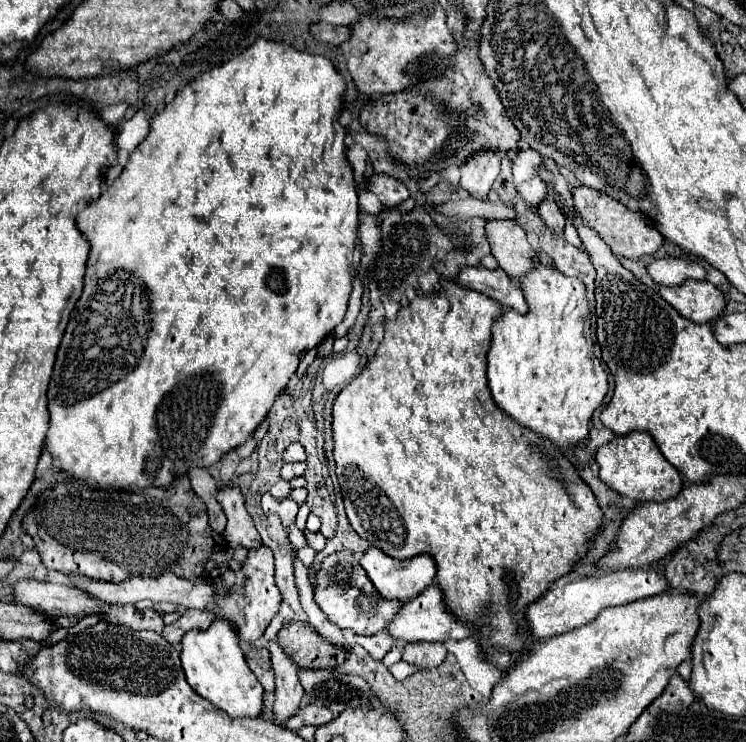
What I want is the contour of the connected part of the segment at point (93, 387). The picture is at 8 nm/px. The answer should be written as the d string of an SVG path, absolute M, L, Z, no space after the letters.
M258 39L254 41L244 53L232 57L230 61L226 61L220 67L214 67L210 71L204 71L202 75L198 75L196 79L192 79L176 97L172 103L168 103L158 115L154 115L152 125L150 125L150 133L146 135L146 139L136 147L136 151L130 155L128 165L124 167L124 171L120 173L120 177L108 187L104 189L104 193L90 203L84 211L78 213L78 227L80 231L88 237L92 249L88 255L88 263L86 263L86 277L84 277L84 293L78 299L70 323L66 327L66 333L62 337L60 349L58 349L58 357L56 357L56 365L54 365L54 373L52 373L52 381L48 387L48 409L50 409L50 429L48 429L48 437L46 437L46 449L50 451L50 455L54 459L60 461L60 469L68 471L70 475L74 475L76 479L86 479L88 483L98 483L100 489L124 489L128 485L138 485L138 487L168 487L174 477L178 473L188 473L188 469L192 467L208 467L214 465L216 461L220 461L228 451L236 449L238 445L242 445L252 433L254 429L262 423L262 419L266 417L266 413L270 411L272 403L276 401L276 397L284 391L284 387L288 385L290 377L294 375L300 357L318 347L320 341L324 337L328 337L332 333L332 329L344 319L346 313L346 305L348 305L348 297L352 291L352 253L354 253L354 245L358 239L358 193L356 193L356 181L354 181L354 171L352 165L346 159L346 129L340 125L340 111L342 111L342 97L346 93L346 81L342 77L342 73L332 65L332 61L324 55L310 55L306 51L298 51L286 43L278 43L278 41L268 41L268 39Z

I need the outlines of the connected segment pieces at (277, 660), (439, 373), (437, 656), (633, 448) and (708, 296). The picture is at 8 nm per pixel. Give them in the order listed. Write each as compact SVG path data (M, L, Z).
M278 639L270 641L272 669L276 673L276 701L274 701L274 723L284 723L292 717L302 703L304 689L298 679L298 665L284 653Z
M440 277L440 287L442 291L420 293L408 305L400 307L396 321L384 323L384 339L380 341L374 357L370 357L362 373L338 393L332 405L336 477L340 481L340 493L352 529L362 539L370 541L370 545L382 549L394 559L408 559L420 553L430 553L438 567L436 581L444 591L448 609L462 621L478 625L482 637L480 647L482 643L486 643L490 647L490 661L504 671L508 667L508 655L520 651L522 655L526 655L526 651L530 651L530 639L522 639L522 635L518 635L518 631L522 631L522 607L526 607L526 603L532 603L532 599L542 597L550 583L566 575L586 553L590 537L600 527L600 507L590 487L586 487L574 465L566 459L562 451L554 447L554 443L546 443L546 439L538 439L532 431L522 431L522 427L514 427L514 423L510 423L510 419L506 419L506 415L502 415L502 411L498 411L498 407L494 407L494 401L490 399L490 389L486 387L486 351L490 347L490 327L502 315L502 305L478 291L460 287L456 281L448 281L444 277Z
M418 641L418 643L406 643L404 645L402 659L418 665L420 669L434 669L446 659L446 653L448 653L448 649L444 643Z
M632 431L598 447L596 463L600 465L600 479L634 501L666 501L682 489L682 475L666 461L656 441L644 431Z
M686 279L676 287L660 287L662 299L666 299L682 317L694 323L710 323L716 319L726 299L710 281L694 281Z

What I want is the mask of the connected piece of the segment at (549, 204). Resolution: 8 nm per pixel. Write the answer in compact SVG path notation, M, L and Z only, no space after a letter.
M546 197L546 199L542 201L542 205L536 207L536 213L540 215L540 219L542 219L554 233L560 235L560 233L564 231L564 223L566 223L566 219L564 219L562 211L558 209L558 205L554 203L552 197Z

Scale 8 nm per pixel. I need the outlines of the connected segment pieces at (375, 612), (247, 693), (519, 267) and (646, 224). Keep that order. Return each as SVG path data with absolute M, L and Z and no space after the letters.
M338 551L324 559L320 571L316 573L314 599L332 623L336 623L340 629L352 629L356 635L364 637L386 631L402 609L400 599L384 599L376 593L374 585L370 583L364 569L358 565L358 559L352 551Z
M218 617L204 631L192 629L182 637L182 669L190 687L208 699L214 707L226 711L230 717L258 717L262 711L262 685L250 671L244 653L240 649L240 639L236 627Z
M488 221L488 241L498 265L516 281L526 277L538 261L538 251L528 243L526 231L516 221Z
M584 185L572 189L572 195L574 195L574 205L576 205L580 219L608 243L608 247L612 249L614 255L622 255L628 259L640 259L644 255L652 255L662 245L664 237L660 235L660 231L654 225L650 225L650 221L642 213L630 211L628 207L624 207L620 201L612 199L610 195L584 187Z

